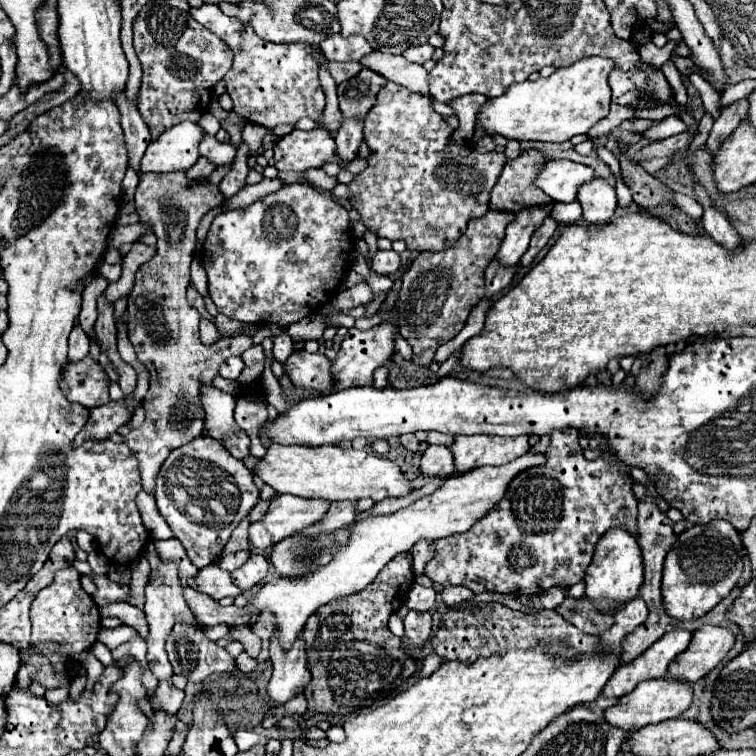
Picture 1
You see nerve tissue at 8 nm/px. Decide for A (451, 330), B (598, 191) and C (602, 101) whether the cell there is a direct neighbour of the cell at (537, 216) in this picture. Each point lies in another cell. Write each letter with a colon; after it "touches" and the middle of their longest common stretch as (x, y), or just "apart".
A: touches (504, 235)
B: apart
C: apart

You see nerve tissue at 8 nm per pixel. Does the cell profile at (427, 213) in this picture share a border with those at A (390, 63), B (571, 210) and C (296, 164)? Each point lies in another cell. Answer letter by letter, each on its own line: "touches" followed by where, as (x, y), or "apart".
A: touches (407, 87)
B: apart
C: touches (364, 169)

